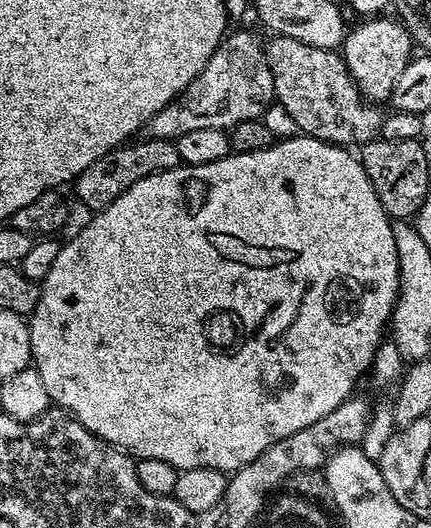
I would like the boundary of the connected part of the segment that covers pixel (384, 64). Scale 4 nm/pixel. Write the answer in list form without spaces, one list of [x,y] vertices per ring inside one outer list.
[[[365,18],[358,28],[350,27],[343,45],[347,70],[362,96],[370,102],[388,101],[392,97],[399,74],[407,70],[415,55],[415,41],[404,23],[400,19],[381,19],[385,18]]]

